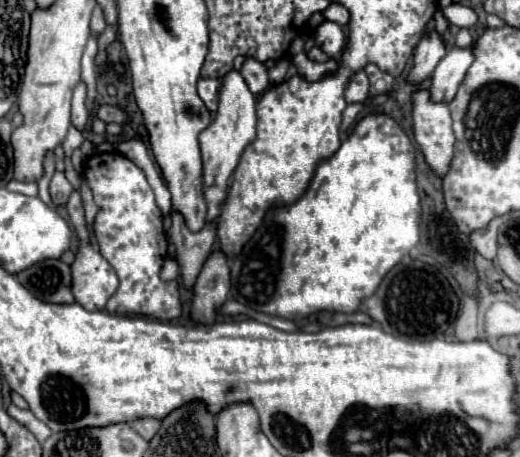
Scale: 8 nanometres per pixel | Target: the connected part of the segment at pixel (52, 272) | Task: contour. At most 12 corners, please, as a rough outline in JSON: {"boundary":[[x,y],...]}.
{"boundary":[[47,259],[17,273],[35,297],[73,303],[71,269]]}

